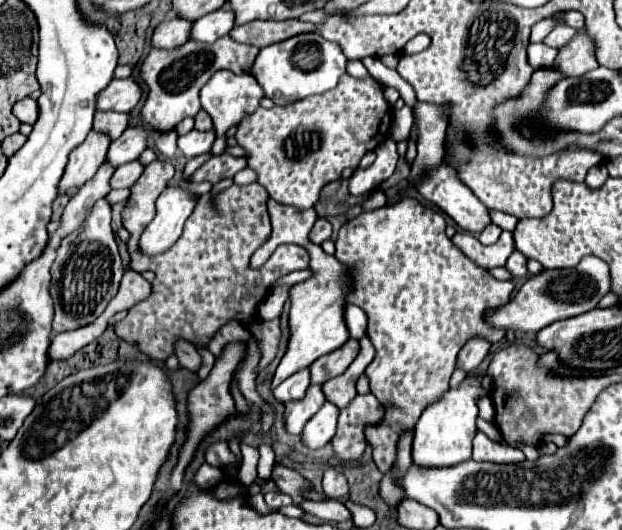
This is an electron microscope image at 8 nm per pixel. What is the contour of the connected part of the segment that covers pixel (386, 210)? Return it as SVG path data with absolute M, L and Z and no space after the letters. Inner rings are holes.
M401 197L395 203L387 203L381 209L361 213L347 221L339 229L335 247L335 259L349 269L347 301L365 311L369 321L367 337L375 347L375 359L365 373L373 395L385 405L385 419L377 427L369 427L367 437L373 445L373 461L381 473L387 473L395 461L399 435L413 427L413 415L421 415L425 405L441 399L445 389L449 389L449 379L455 371L455 359L461 347L473 337L481 337L489 343L497 343L505 337L505 331L489 329L489 325L485 325L483 311L509 301L513 283L499 281L491 277L487 269L469 261L445 235L443 215L421 205L413 197Z

